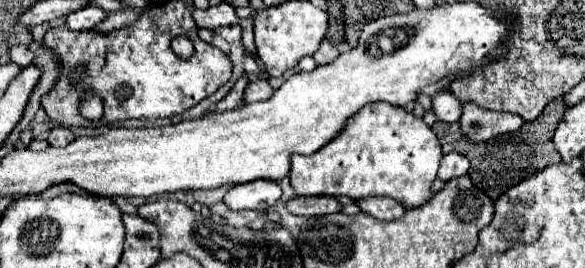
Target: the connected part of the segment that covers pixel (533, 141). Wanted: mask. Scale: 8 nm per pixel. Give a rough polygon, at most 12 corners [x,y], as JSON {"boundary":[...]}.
{"boundary":[[566,112],[494,142],[468,142],[460,122],[434,122],[444,154],[470,158],[472,182],[496,200],[510,186],[560,164],[552,136]]}

